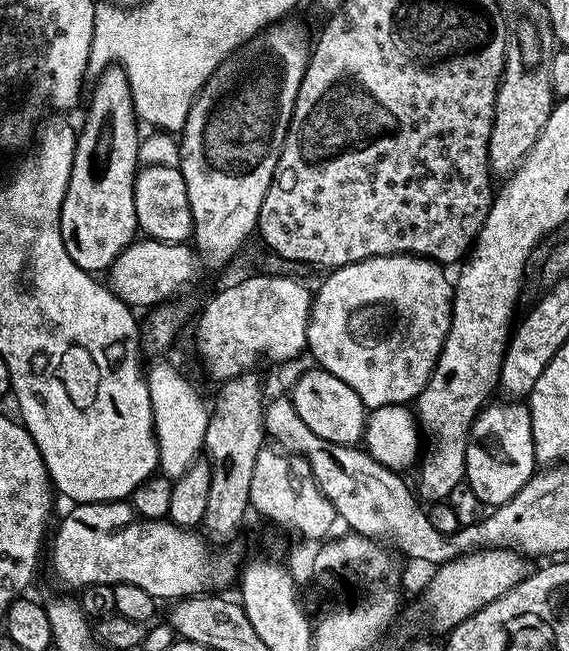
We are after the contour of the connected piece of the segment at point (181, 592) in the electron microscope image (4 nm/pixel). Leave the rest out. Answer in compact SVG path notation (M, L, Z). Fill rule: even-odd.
M113 502L110 504L76 504L64 516L64 521L56 528L56 538L51 539L50 548L52 544L52 572L65 584L68 588L76 588L76 590L83 590L95 584L129 584L130 586L138 586L142 590L146 590L146 594L156 597L157 601L175 602L181 597L199 596L207 593L216 583L221 580L224 584L235 585L238 580L237 573L232 573L230 569L224 568L220 572L220 564L214 557L208 553L209 545L206 543L205 537L199 531L189 530L186 528L179 528L177 524L172 523L171 520L165 518L162 520L141 520L137 517L136 511L132 509L131 503L128 502Z

